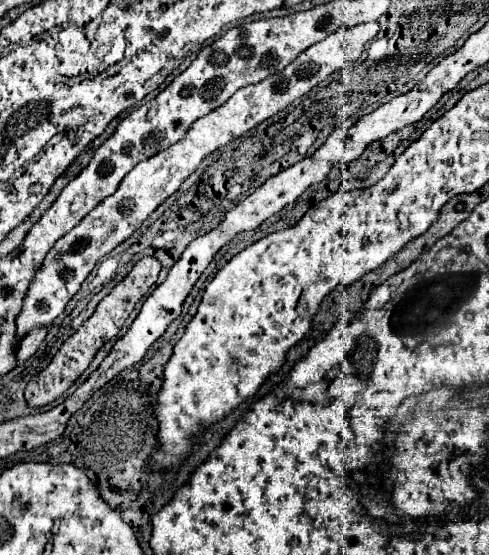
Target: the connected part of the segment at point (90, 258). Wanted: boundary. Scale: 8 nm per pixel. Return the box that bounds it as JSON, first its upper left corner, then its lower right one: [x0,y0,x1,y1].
[16,22,378,342]

